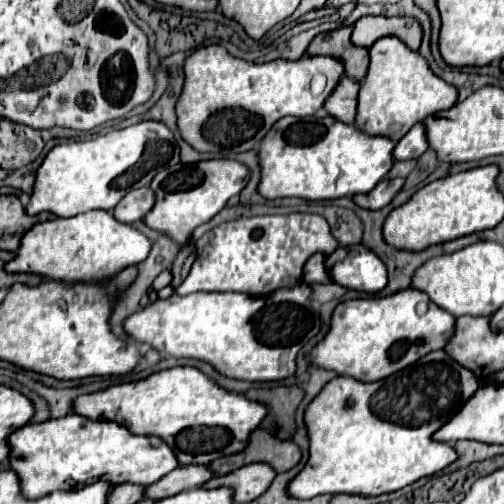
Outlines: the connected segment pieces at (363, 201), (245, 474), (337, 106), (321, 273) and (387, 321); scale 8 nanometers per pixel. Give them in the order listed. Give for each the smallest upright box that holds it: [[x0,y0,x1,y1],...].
[[352,178,404,210],[204,464,276,502],[324,76,360,124],[302,254,330,284],[306,288,454,382]]

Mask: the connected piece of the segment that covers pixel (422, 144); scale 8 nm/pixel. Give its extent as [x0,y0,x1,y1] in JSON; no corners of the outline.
[394,124,428,160]

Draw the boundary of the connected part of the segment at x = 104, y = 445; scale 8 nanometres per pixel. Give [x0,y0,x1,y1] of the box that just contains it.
[8,414,178,500]

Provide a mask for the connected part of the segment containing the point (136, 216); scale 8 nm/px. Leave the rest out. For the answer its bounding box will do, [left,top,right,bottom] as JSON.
[112,188,154,224]

